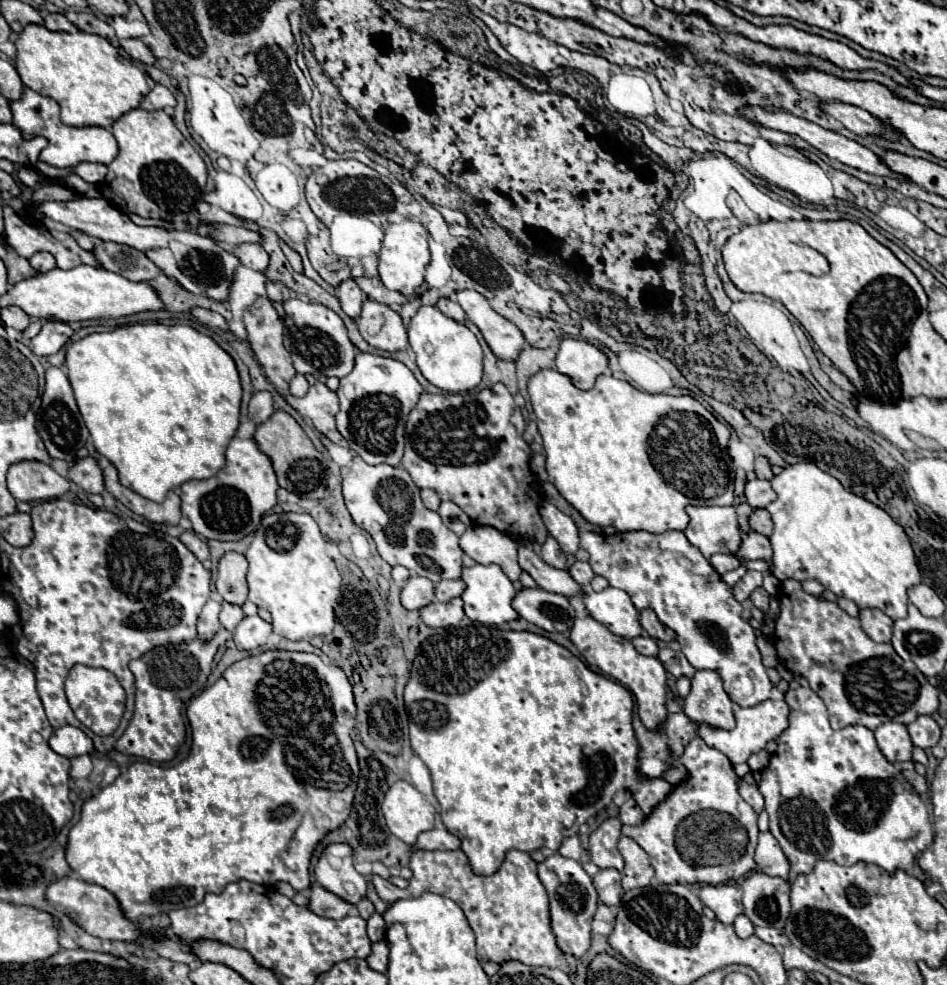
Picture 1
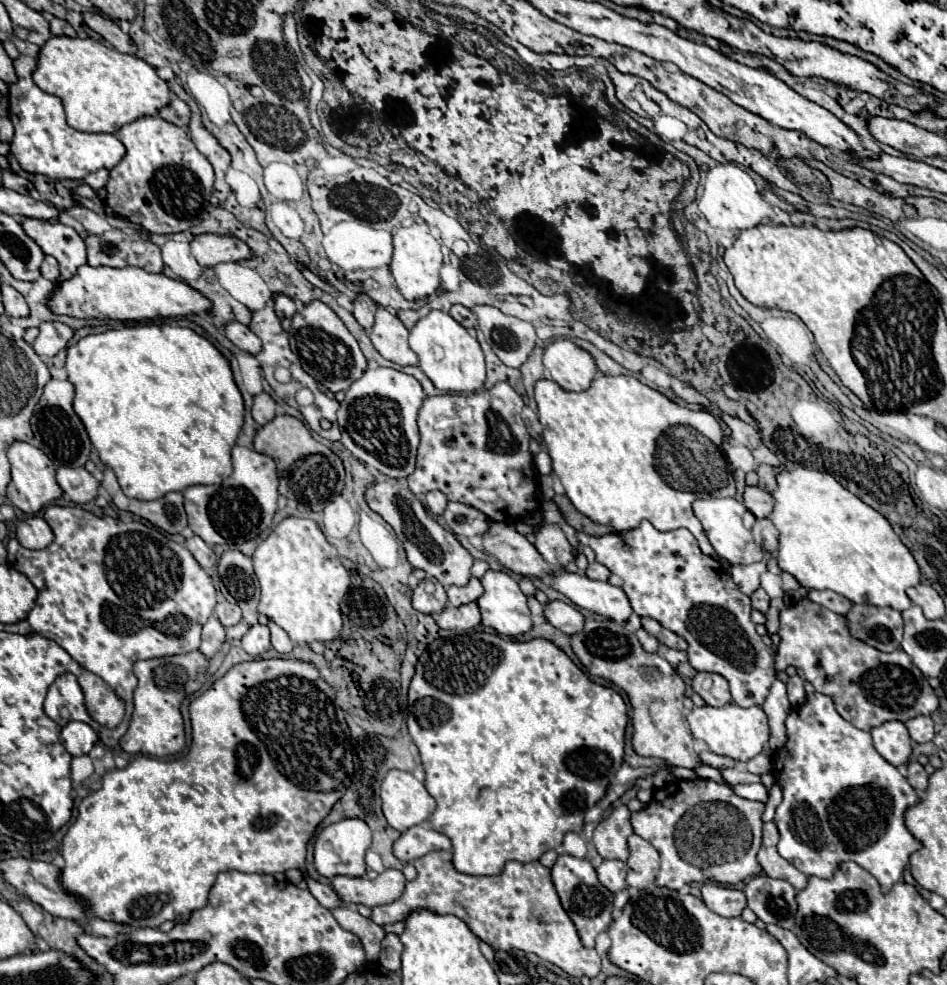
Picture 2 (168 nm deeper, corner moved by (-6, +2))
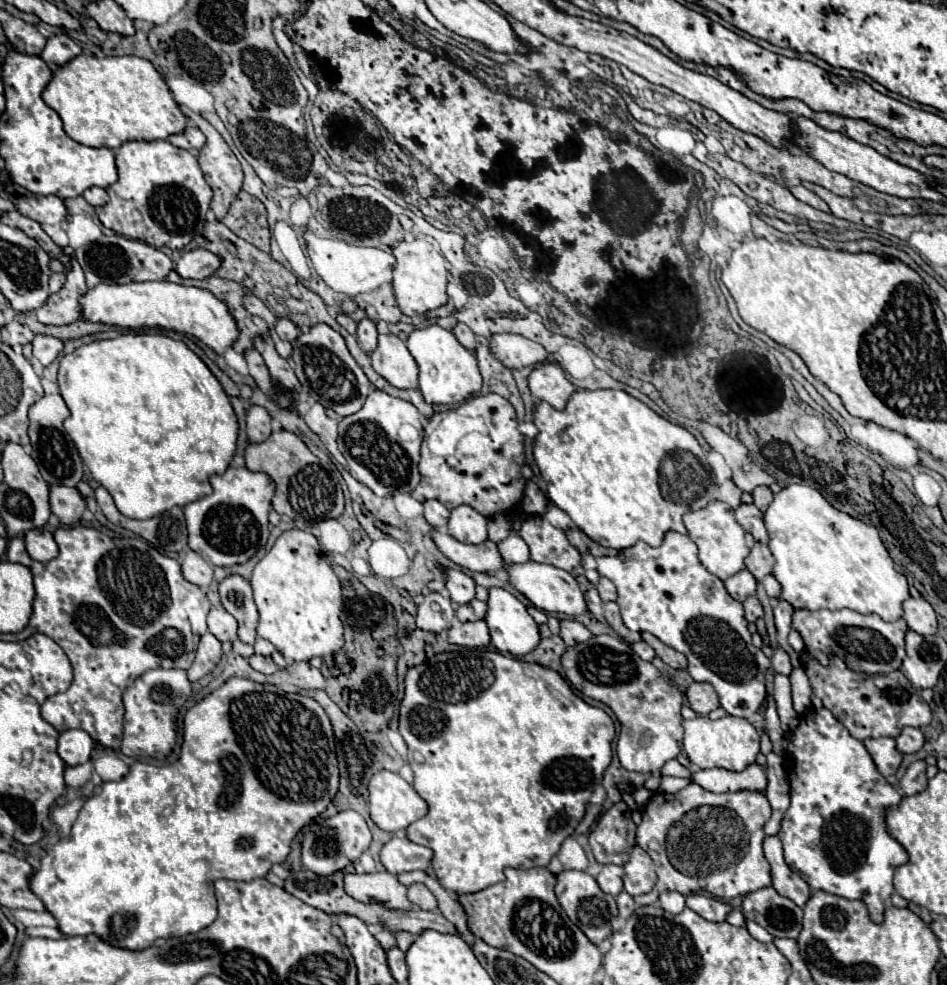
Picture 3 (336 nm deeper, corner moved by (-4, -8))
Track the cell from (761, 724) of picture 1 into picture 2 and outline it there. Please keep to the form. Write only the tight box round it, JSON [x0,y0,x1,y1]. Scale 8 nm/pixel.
[686,703,770,763]

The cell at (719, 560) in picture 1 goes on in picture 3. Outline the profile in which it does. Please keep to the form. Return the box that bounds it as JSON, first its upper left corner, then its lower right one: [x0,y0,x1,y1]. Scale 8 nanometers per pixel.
[534,391,710,551]

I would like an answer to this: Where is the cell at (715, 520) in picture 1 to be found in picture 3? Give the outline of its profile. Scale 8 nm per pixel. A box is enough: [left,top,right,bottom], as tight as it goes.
[684,501,750,581]

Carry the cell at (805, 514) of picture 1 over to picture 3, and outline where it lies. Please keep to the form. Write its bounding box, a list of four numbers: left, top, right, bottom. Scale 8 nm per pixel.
[764,485,910,621]

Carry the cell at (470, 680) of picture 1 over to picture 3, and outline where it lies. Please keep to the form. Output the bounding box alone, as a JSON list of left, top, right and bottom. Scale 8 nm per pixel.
[398,649,616,895]

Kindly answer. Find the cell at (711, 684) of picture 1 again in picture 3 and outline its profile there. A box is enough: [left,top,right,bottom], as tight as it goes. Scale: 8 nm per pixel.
[686,683,718,715]

